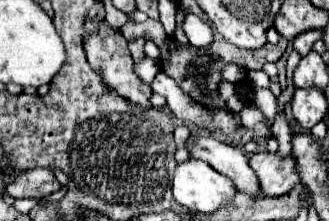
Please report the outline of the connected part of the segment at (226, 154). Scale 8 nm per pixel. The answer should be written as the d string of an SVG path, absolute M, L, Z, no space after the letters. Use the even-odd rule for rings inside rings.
M190 136L186 140L186 146L192 158L208 162L214 170L230 178L238 192L250 194L254 198L262 198L258 176L248 166L248 156L240 148L204 136Z

